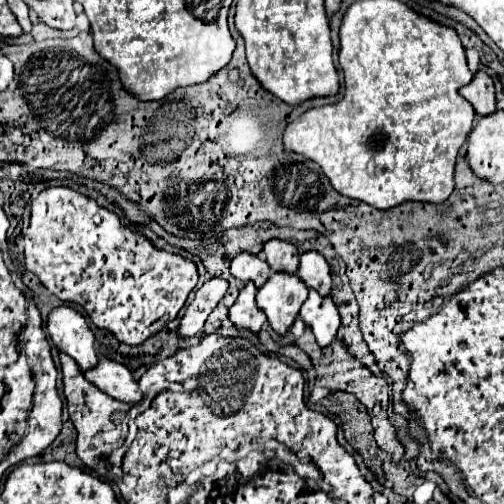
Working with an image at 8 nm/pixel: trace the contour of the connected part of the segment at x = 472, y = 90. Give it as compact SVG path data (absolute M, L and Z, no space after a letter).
M480 70L468 86L460 88L460 96L464 96L464 100L468 100L474 106L476 114L480 116L488 116L496 112L494 84L492 84L492 78L484 70Z

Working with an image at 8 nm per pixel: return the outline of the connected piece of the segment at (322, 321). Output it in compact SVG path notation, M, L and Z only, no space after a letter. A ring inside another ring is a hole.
M310 290L308 300L304 302L304 306L300 310L300 318L304 320L306 326L312 328L320 348L326 348L336 338L336 332L340 326L340 316L338 316L338 308L330 296L322 298L316 290Z

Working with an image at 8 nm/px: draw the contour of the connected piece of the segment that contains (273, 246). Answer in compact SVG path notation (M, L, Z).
M268 240L264 244L264 256L272 272L296 274L298 270L298 250L294 244L284 240Z

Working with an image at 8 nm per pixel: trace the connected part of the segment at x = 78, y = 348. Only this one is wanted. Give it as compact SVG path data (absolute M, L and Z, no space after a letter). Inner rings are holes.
M70 306L54 308L48 316L48 334L54 346L68 354L84 374L98 364L94 334L82 314Z

